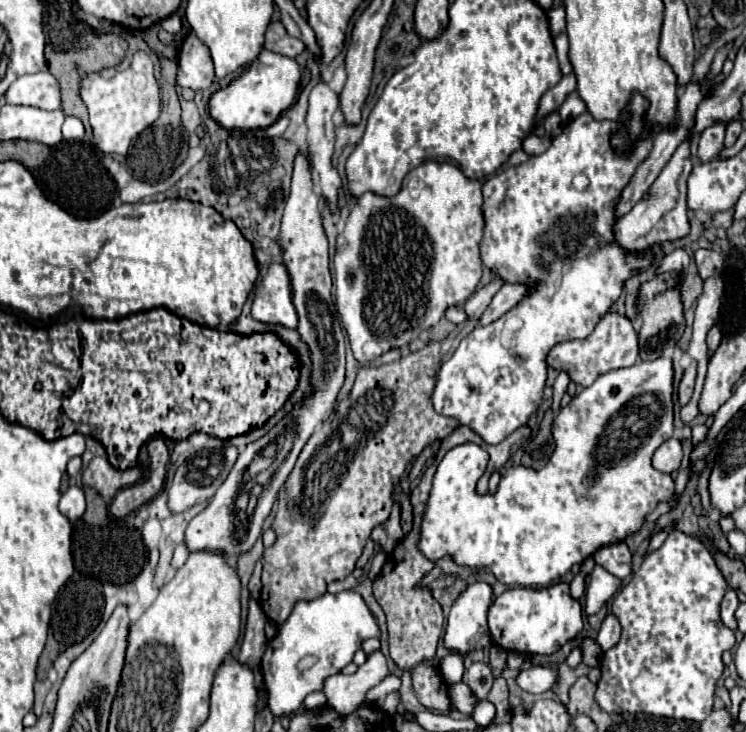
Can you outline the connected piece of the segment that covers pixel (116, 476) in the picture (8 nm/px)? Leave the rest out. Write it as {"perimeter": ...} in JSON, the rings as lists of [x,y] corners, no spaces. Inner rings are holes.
{"perimeter":[[[95,456],[83,470],[83,484],[95,488],[107,502],[111,502],[121,488],[135,484],[141,478],[141,474],[143,468],[117,470],[109,464],[105,456]]]}

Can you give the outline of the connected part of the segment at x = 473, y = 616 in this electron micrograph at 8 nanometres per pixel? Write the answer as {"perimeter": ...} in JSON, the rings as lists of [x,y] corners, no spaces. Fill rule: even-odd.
{"perimeter":[[[487,582],[469,584],[451,606],[445,630],[445,646],[461,654],[481,650],[491,644],[487,612],[493,602],[493,590]]]}

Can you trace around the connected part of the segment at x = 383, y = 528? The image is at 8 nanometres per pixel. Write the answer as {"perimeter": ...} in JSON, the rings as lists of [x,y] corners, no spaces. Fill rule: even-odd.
{"perimeter":[[[393,504],[393,510],[391,510],[391,516],[385,524],[377,526],[371,534],[371,538],[383,548],[385,554],[389,554],[393,550],[393,544],[397,544],[397,540],[401,540],[403,536],[403,530],[401,530],[401,524],[399,524],[399,504]]]}

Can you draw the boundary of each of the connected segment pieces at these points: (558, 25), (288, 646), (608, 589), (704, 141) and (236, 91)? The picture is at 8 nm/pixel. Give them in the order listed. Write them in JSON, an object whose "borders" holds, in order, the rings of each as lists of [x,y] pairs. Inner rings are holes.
{"borders":[[[[560,6],[556,9],[551,9],[550,13],[550,22],[551,22],[551,34],[553,37],[557,36],[561,32],[565,32],[565,21],[566,16],[565,9],[563,6]]],[[[345,590],[339,594],[327,592],[319,598],[297,602],[277,636],[267,644],[261,660],[267,704],[289,704],[295,696],[299,696],[299,702],[303,704],[307,694],[323,690],[323,682],[329,676],[339,674],[353,660],[363,640],[379,636],[381,630],[375,616],[363,596],[355,590]]],[[[595,566],[591,572],[591,582],[587,586],[587,604],[585,604],[585,614],[593,616],[601,610],[601,606],[617,594],[621,588],[621,580],[613,574],[609,574],[605,568]]],[[[713,122],[709,128],[701,132],[699,148],[697,148],[697,158],[701,162],[711,162],[713,158],[717,158],[719,150],[723,148],[725,128],[727,128],[727,122]]],[[[261,50],[247,70],[229,86],[217,90],[209,100],[209,114],[215,122],[229,130],[257,130],[271,126],[281,112],[285,112],[297,98],[299,90],[299,64],[293,58],[277,56],[275,52]]]]}

